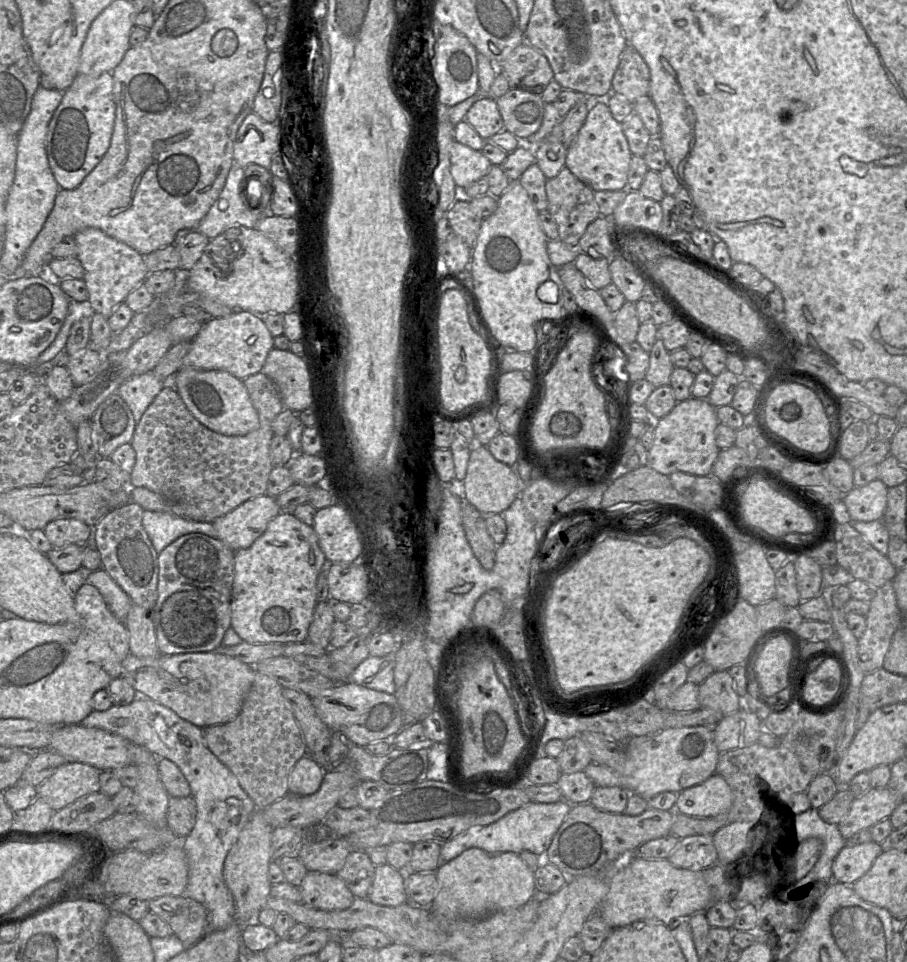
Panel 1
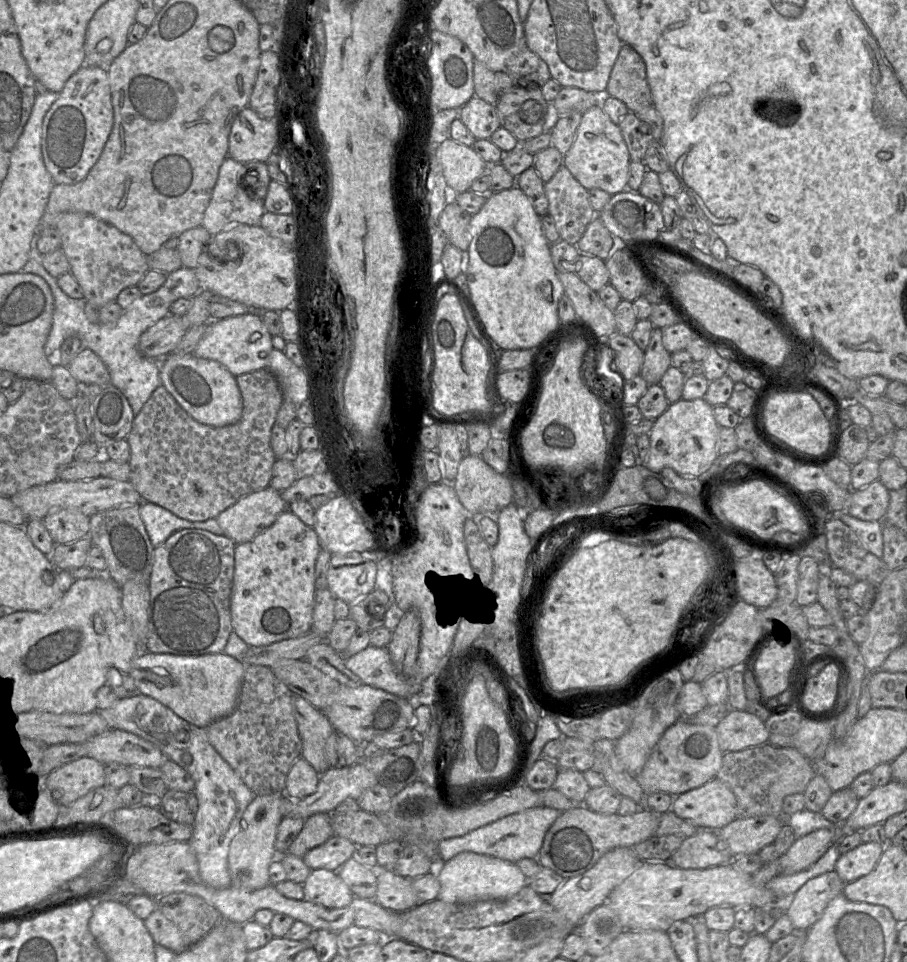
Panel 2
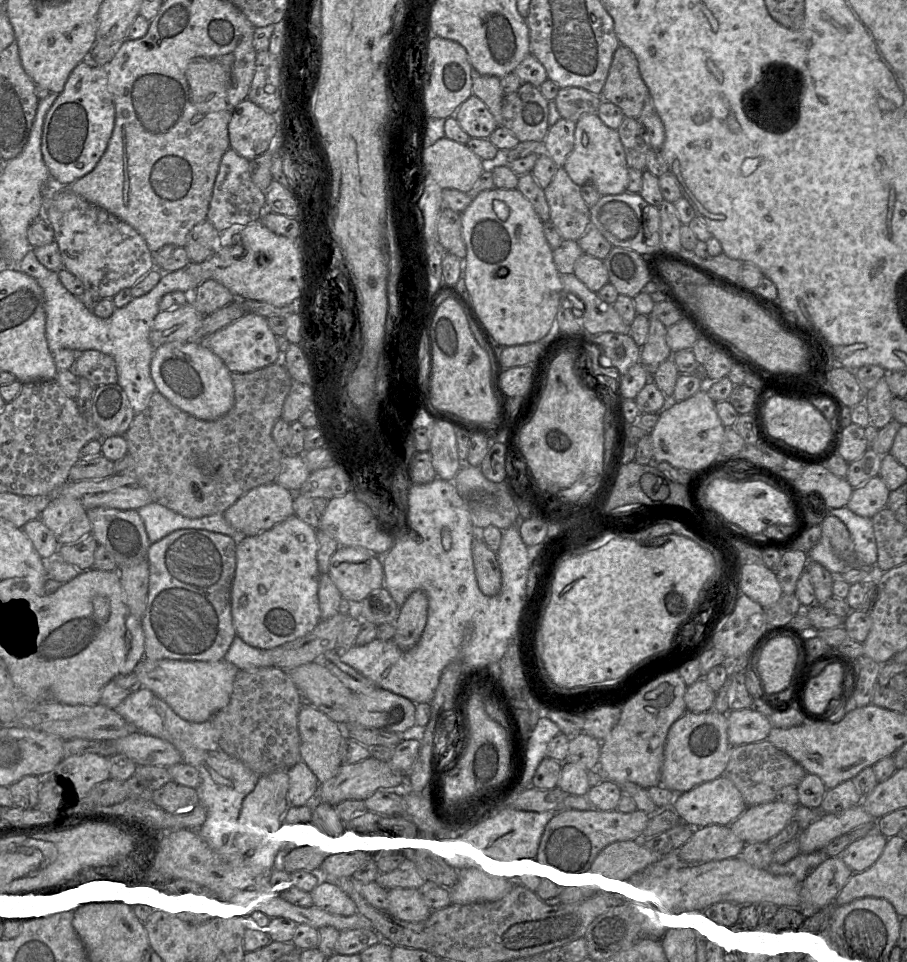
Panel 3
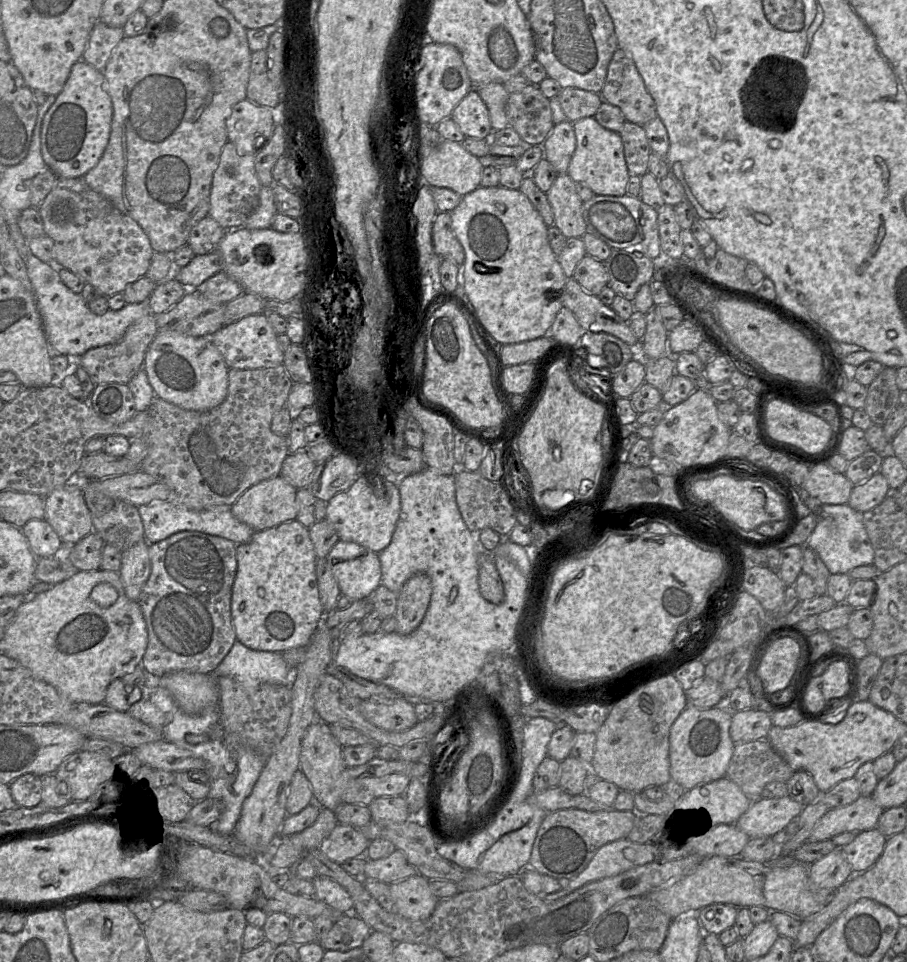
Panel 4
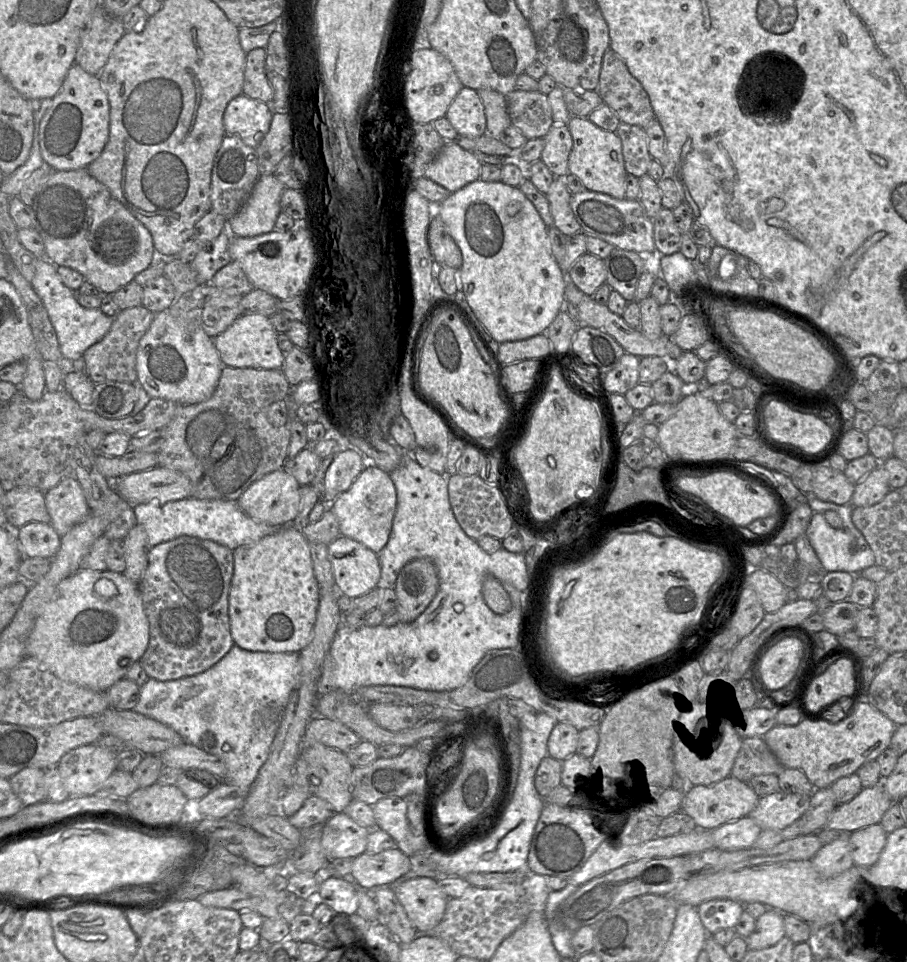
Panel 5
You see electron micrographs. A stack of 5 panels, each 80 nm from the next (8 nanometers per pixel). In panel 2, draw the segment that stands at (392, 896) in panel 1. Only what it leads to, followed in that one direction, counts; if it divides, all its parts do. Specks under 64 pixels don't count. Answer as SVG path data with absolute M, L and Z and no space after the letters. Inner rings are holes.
M377 869L377 892L374 900L383 908L393 912L405 912L418 905L412 880L396 874L392 869Z

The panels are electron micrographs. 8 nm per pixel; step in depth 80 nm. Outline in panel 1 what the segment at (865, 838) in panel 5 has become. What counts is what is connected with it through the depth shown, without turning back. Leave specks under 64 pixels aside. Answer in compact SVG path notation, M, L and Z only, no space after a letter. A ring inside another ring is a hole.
M874 841L856 846L845 845L833 861L833 880L852 885L866 874L882 852L881 845Z

